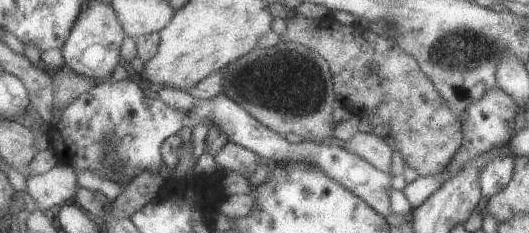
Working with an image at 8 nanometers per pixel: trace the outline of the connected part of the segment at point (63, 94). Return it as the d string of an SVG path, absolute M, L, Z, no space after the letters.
M67 63L55 73L54 85L56 85L55 109L64 109L74 103L82 94L91 92L94 87L100 85L100 81L88 79L86 75L74 71Z

